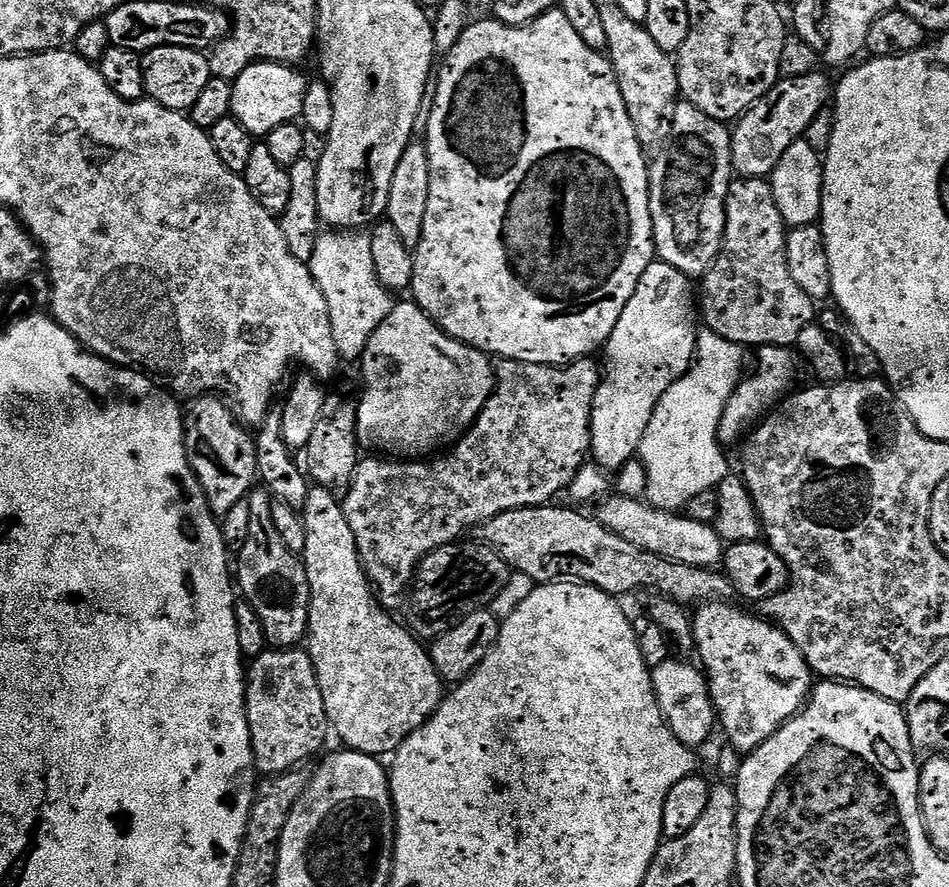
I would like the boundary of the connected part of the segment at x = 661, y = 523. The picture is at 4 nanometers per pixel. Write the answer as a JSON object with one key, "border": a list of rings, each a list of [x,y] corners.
{"border":[[[613,495],[599,501],[598,519],[602,526],[606,526],[606,530],[618,534],[618,538],[626,538],[626,542],[634,542],[634,546],[655,556],[695,568],[715,569],[723,561],[726,545],[713,525],[694,522],[686,514],[654,508],[643,499]]]}

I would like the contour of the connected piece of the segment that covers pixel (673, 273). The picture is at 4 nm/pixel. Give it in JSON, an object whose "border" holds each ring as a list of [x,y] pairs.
{"border":[[[654,262],[638,278],[638,290],[626,302],[618,326],[614,326],[602,349],[604,364],[602,360],[600,385],[592,407],[590,456],[604,470],[619,470],[639,453],[646,426],[650,426],[662,394],[692,364],[698,335],[698,300],[692,284],[689,276],[674,266]]]}

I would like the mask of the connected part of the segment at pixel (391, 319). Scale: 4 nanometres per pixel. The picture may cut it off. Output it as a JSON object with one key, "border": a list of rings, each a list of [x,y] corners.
{"border":[[[414,302],[407,303],[397,303],[393,307],[386,322],[374,330],[358,361],[364,375],[364,393],[356,404],[356,433],[361,449],[373,448],[376,451],[373,453],[391,454],[396,458],[428,458],[443,449],[448,439],[451,441],[475,424],[492,396],[494,364],[477,348],[441,332],[440,327]]]}

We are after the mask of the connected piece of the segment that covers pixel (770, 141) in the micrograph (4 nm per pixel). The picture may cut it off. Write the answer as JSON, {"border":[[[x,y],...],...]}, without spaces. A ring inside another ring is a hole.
{"border":[[[820,70],[802,74],[801,77],[783,77],[754,106],[748,109],[731,129],[732,171],[737,177],[771,177],[782,154],[790,150],[796,140],[807,133],[814,114],[829,103],[834,92],[833,81],[828,81]]]}

